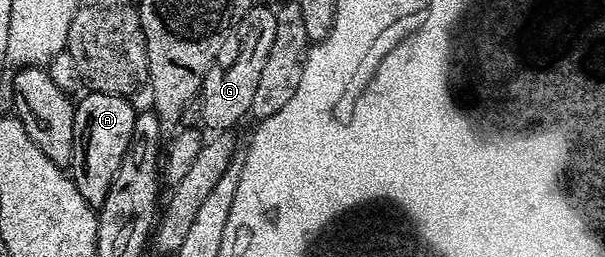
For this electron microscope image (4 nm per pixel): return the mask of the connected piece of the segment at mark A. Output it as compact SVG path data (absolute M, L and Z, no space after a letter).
M93 91L86 95L82 102L79 100L74 106L74 158L70 160L69 168L76 183L76 191L84 195L84 203L97 211L102 208L104 199L108 199L112 179L116 179L124 151L128 151L136 108L129 96Z

